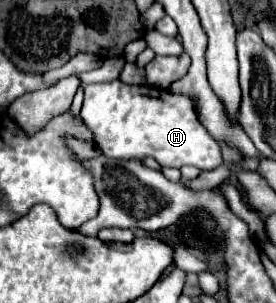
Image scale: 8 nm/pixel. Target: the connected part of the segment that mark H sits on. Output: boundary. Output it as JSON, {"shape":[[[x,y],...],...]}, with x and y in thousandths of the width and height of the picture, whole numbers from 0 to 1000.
{"shape":[[[417,261],[402,274],[333,274],[304,287],[304,330],[290,383],[337,439],[337,472],[395,525],[518,531],[525,518],[554,518],[583,551],[649,558],[663,545],[707,545],[728,564],[764,564],[808,538],[801,479],[721,406],[714,366],[707,366],[707,333],[685,314],[620,307],[605,294],[562,294],[562,307],[554,307],[533,281],[460,281],[431,261]]]}

